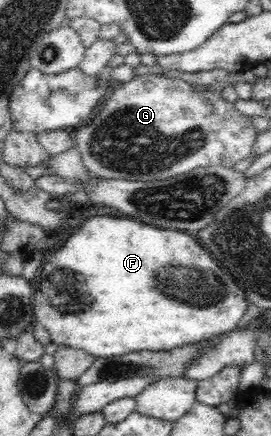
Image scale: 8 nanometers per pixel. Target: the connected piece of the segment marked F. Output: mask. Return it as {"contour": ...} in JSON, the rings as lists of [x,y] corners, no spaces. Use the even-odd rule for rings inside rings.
{"contour":[[[113,216],[90,217],[90,219],[83,221],[78,231],[72,233],[52,255],[48,255],[48,259],[43,262],[31,284],[34,288],[32,303],[36,321],[48,330],[51,342],[56,346],[66,345],[82,349],[94,358],[113,357],[134,351],[172,351],[176,347],[204,343],[204,341],[213,340],[215,337],[220,337],[238,328],[244,321],[245,315],[250,313],[252,309],[247,295],[236,285],[236,281],[188,233],[182,233],[176,229],[152,227],[152,225],[140,223],[136,219],[128,219],[128,216],[120,218]]]}

